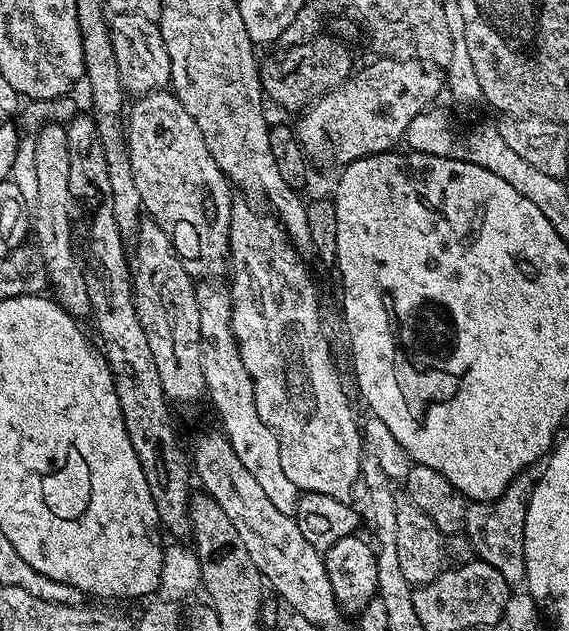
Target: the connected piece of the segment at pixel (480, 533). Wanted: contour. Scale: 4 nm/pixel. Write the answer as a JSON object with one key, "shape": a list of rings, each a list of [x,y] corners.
{"shape":[[[534,471],[522,472],[513,478],[513,482],[509,482],[505,494],[501,494],[496,500],[480,500],[467,505],[467,517],[463,527],[468,538],[473,542],[476,557],[493,566],[493,570],[498,570],[501,578],[505,578],[505,582],[512,586],[522,585],[527,578],[525,514],[527,503],[535,489],[536,479]]]}

